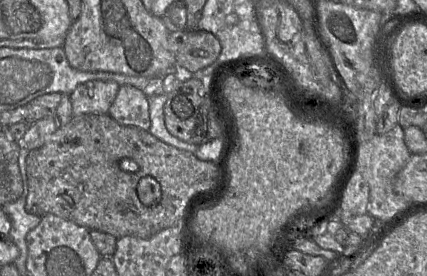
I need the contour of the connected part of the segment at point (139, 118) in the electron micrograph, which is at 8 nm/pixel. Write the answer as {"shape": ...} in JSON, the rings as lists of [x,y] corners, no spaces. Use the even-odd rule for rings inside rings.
{"shape":[[[130,84],[119,86],[109,115],[123,125],[137,126],[146,131],[151,126],[148,98],[141,89]]]}

